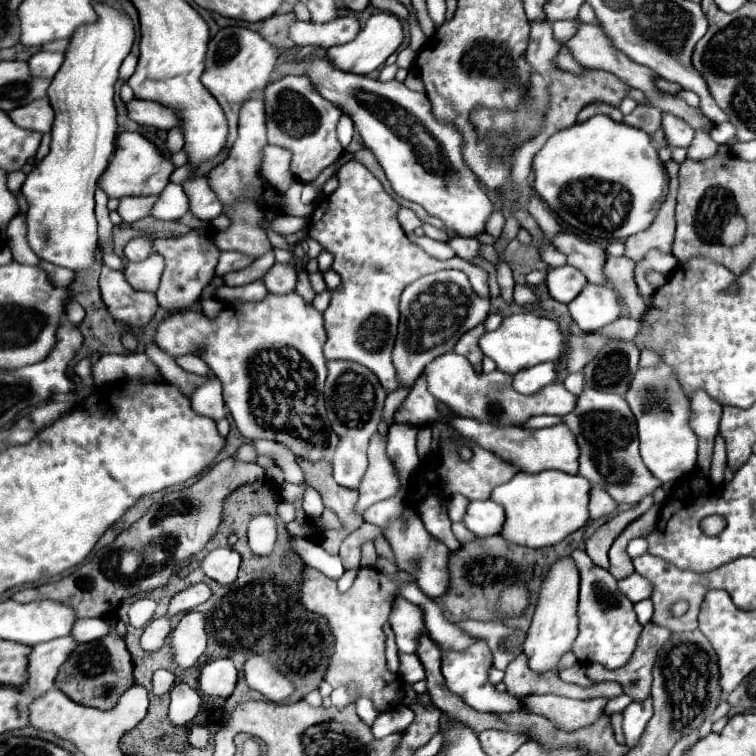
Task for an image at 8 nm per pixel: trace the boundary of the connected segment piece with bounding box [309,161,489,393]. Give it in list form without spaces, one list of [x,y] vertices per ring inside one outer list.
[[[347,161],[337,171],[337,179],[339,179],[339,187],[335,189],[335,193],[325,197],[317,205],[317,209],[313,211],[313,217],[311,217],[311,225],[309,225],[309,237],[315,239],[325,251],[329,251],[333,255],[333,271],[337,271],[341,277],[341,285],[335,291],[331,291],[331,303],[329,303],[327,311],[323,313],[325,331],[327,331],[327,341],[323,345],[323,353],[325,353],[325,359],[347,359],[347,361],[365,365],[379,377],[385,391],[391,393],[399,387],[399,383],[395,379],[395,367],[391,363],[391,349],[393,349],[395,335],[397,335],[399,295],[403,293],[403,289],[423,275],[437,273],[443,269],[459,269],[459,271],[467,273],[473,289],[481,297],[489,297],[487,271],[481,267],[475,267],[459,257],[453,257],[449,261],[437,261],[435,257],[427,255],[417,243],[413,243],[405,235],[405,231],[397,219],[399,203],[391,195],[385,193],[383,185],[375,179],[375,175],[359,161]]]

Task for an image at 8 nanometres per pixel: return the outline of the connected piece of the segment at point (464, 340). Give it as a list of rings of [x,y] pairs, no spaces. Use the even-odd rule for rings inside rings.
[[[477,325],[475,329],[467,331],[467,333],[457,341],[457,345],[455,345],[455,353],[467,357],[467,359],[471,361],[471,365],[475,367],[477,373],[481,371],[481,359],[483,359],[483,353],[481,353],[477,341],[479,341],[479,337],[481,337],[483,333],[485,333],[485,325]]]

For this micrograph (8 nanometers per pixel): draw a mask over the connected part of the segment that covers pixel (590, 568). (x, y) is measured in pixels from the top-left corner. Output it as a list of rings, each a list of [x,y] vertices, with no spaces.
[[[575,549],[571,553],[577,569],[579,569],[579,577],[581,577],[581,585],[579,585],[579,635],[575,639],[573,645],[573,653],[577,657],[577,661],[587,663],[587,661],[599,661],[601,665],[605,665],[607,669],[615,669],[615,667],[623,667],[627,663],[627,659],[631,657],[631,653],[635,651],[635,643],[637,637],[641,633],[641,625],[635,619],[635,611],[633,611],[633,603],[627,601],[627,597],[623,597],[617,589],[617,579],[601,569],[595,567],[595,563],[589,559],[589,555],[583,549]]]

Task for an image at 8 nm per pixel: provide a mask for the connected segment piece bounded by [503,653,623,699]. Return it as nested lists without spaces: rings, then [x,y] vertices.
[[[523,653],[509,663],[503,683],[509,693],[519,697],[531,694],[553,694],[571,697],[571,699],[597,699],[597,697],[613,699],[623,693],[621,685],[615,683],[595,683],[593,687],[579,687],[561,681],[557,673],[547,673],[547,677],[539,677],[537,673],[531,673],[531,669],[527,669]]]

